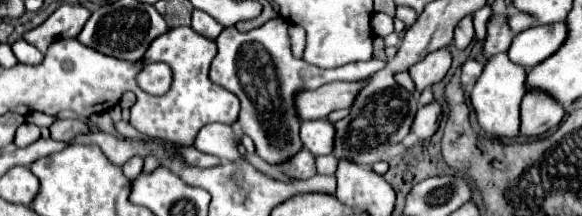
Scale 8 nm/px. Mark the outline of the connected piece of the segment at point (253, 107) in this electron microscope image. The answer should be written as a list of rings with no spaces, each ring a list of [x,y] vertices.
[[[274,17],[258,29],[240,33],[234,27],[222,31],[216,39],[218,55],[210,65],[210,79],[238,95],[240,99],[240,117],[236,127],[252,137],[256,153],[270,165],[290,159],[300,147],[300,121],[294,115],[294,95],[300,91],[316,89],[332,81],[362,81],[384,67],[384,61],[370,59],[364,63],[348,63],[336,69],[320,69],[316,65],[304,63],[302,59],[292,57],[288,23],[282,17]]]

